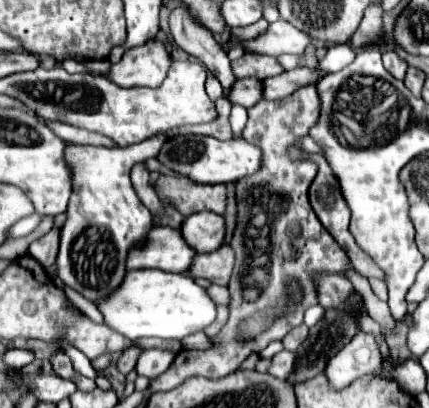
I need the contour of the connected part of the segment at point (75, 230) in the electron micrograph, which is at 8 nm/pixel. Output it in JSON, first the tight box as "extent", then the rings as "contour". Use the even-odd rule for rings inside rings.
{"extent":[56,136,166,302],"contour":[[[152,136],[128,148],[98,148],[98,146],[66,142],[66,164],[70,164],[70,172],[72,172],[72,196],[68,204],[68,220],[62,226],[62,234],[60,234],[60,252],[56,258],[58,278],[64,284],[76,288],[80,294],[84,294],[92,302],[96,302],[100,296],[108,296],[116,286],[120,286],[126,274],[124,262],[126,262],[128,250],[142,244],[146,232],[152,226],[150,210],[138,200],[132,188],[130,170],[136,162],[144,162],[156,156],[164,140],[166,136]]]}

